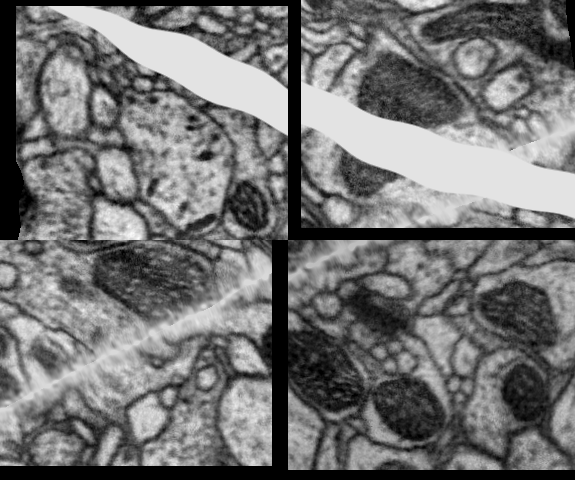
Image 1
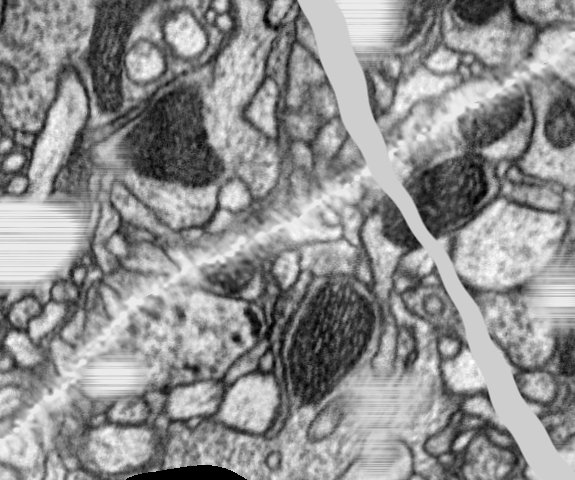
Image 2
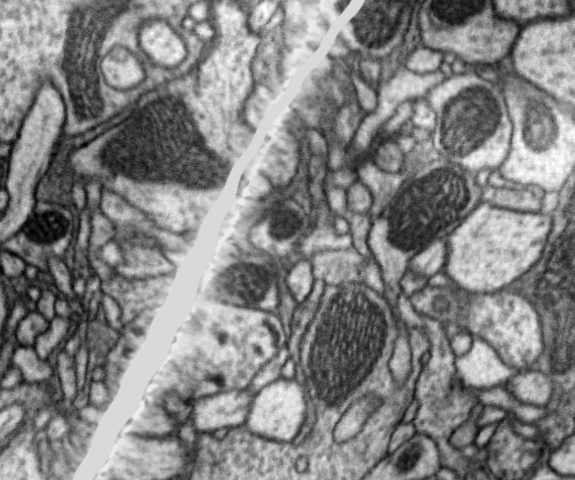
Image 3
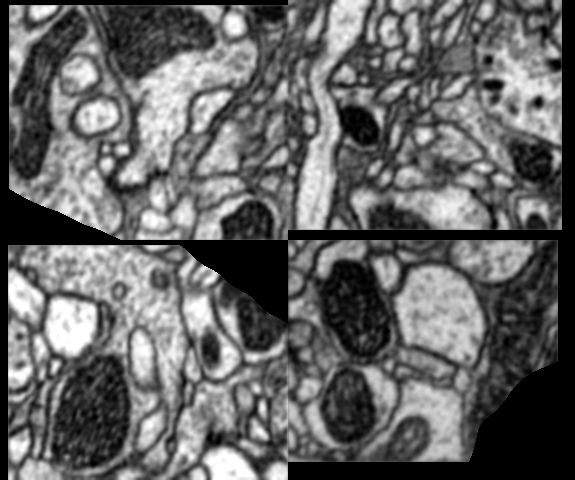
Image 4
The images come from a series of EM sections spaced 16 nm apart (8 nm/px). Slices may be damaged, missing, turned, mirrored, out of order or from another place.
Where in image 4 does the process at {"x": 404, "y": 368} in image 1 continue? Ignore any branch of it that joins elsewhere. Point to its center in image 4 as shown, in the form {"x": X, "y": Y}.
{"x": 309, "y": 389}

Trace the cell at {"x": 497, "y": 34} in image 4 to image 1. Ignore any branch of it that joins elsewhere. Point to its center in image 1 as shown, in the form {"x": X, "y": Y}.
{"x": 183, "y": 157}

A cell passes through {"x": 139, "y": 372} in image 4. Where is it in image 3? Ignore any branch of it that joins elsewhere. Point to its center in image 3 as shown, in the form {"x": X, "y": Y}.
{"x": 351, "y": 423}

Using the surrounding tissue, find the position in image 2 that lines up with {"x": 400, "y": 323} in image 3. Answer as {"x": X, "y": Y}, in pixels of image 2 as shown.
{"x": 389, "y": 319}

